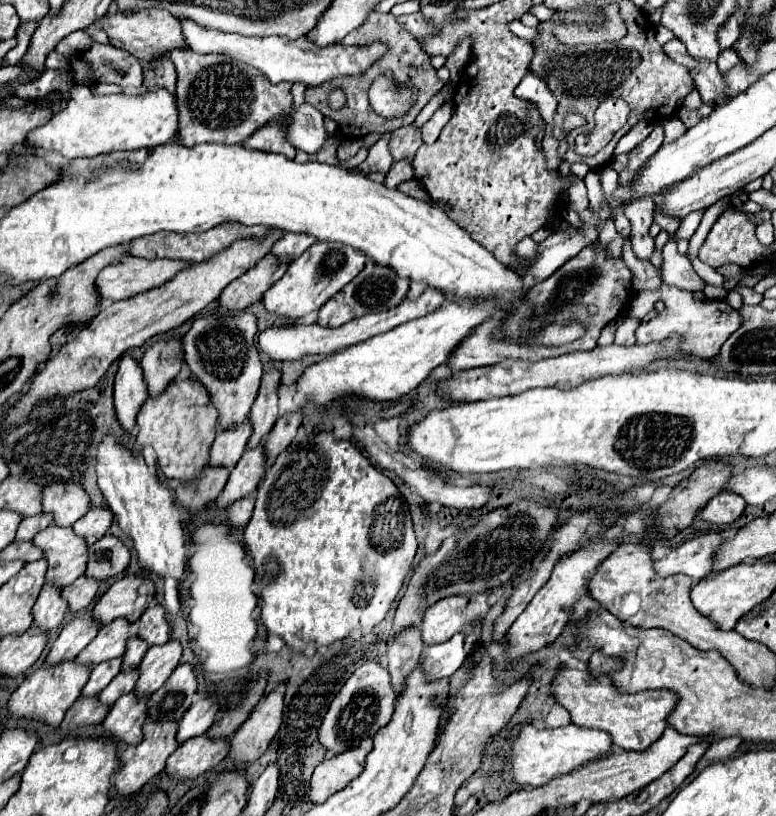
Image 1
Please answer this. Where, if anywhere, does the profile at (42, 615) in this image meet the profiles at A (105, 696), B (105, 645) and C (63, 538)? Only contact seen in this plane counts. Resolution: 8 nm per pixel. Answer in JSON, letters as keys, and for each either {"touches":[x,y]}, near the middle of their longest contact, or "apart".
{"A":"apart","B":"apart","C":{"touches":[52,585]}}

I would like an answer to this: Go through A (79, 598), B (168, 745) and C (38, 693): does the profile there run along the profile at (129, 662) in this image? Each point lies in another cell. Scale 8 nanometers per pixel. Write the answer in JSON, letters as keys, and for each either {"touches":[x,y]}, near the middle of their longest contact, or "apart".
{"A":"apart","B":"apart","C":"apart"}

